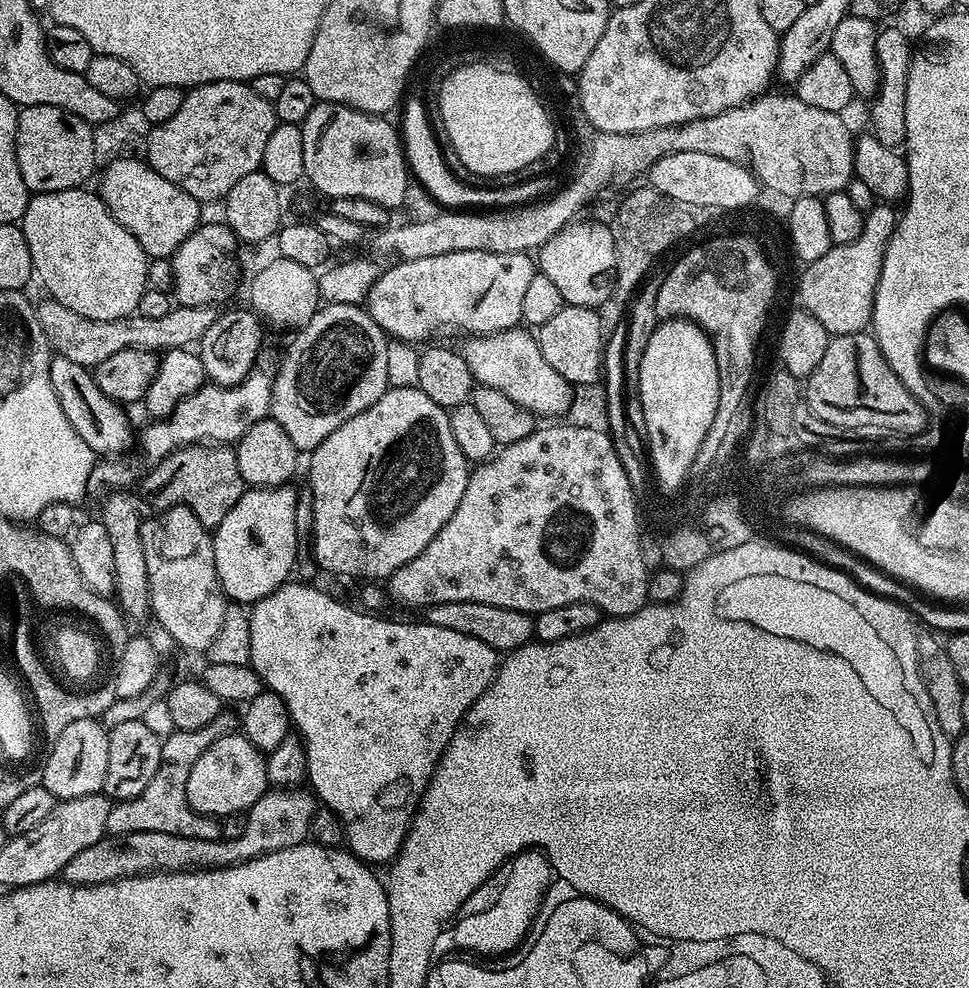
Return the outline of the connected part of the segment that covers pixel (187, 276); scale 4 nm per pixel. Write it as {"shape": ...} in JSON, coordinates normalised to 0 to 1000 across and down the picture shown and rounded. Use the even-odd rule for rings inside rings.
{"shape":[[[207,226],[184,249],[184,253],[176,259],[179,269],[179,283],[181,286],[180,300],[186,308],[204,310],[217,308],[227,310],[230,304],[235,304],[244,296],[244,286],[248,283],[248,267],[244,264],[244,250],[246,244],[241,233],[235,227]]]}

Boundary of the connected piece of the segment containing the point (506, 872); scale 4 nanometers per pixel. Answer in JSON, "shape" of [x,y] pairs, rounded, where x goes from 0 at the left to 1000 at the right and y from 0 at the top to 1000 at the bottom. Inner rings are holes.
{"shape":[[[546,860],[529,866],[519,880],[518,888],[520,892],[515,892],[511,896],[516,903],[516,911],[512,911],[512,919],[508,923],[504,923],[504,927],[491,927],[490,931],[483,930],[482,933],[471,935],[475,939],[475,947],[471,943],[471,949],[487,960],[483,953],[489,949],[489,941],[491,940],[491,962],[497,964],[518,964],[520,970],[520,960],[522,960],[522,951],[526,951],[526,947],[530,945],[530,951],[535,947],[539,947],[539,953],[533,953],[533,959],[543,957],[543,949],[547,949],[548,942],[551,941],[551,929],[545,931],[545,923],[547,923],[547,911],[561,911],[566,904],[566,898],[572,894],[570,873],[566,867],[556,860]]]}

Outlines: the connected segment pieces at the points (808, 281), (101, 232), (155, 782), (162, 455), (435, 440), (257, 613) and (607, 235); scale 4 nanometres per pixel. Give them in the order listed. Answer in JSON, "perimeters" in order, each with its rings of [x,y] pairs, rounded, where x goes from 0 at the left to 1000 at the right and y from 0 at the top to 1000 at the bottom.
{"perimeters":[[[[905,204],[892,216],[890,237],[876,247],[865,247],[833,268],[826,279],[825,311],[835,316],[859,340],[891,336],[900,326],[900,303],[910,273],[912,251],[925,232],[927,215],[920,205]]],[[[84,188],[59,194],[39,194],[30,201],[23,230],[31,253],[36,274],[45,282],[50,290],[49,299],[55,304],[72,310],[72,314],[80,314],[89,322],[98,324],[117,324],[130,322],[143,313],[147,298],[154,290],[153,267],[155,260],[149,256],[142,241],[126,229],[114,217],[114,213],[98,193],[90,194]]],[[[215,733],[208,739],[182,739],[176,743],[179,745],[174,749],[172,746],[167,752],[167,771],[163,775],[163,783],[155,787],[155,796],[151,796],[151,800],[147,800],[144,806],[139,806],[136,810],[123,811],[114,820],[109,836],[115,845],[129,846],[135,842],[163,840],[167,844],[184,844],[188,848],[222,851],[228,849],[228,831],[200,821],[190,803],[200,771],[204,771],[206,764],[229,744],[228,738],[223,733]]],[[[271,370],[261,372],[260,378],[240,393],[230,393],[227,389],[212,388],[199,401],[178,416],[172,423],[161,423],[149,437],[149,457],[157,468],[169,466],[184,453],[196,449],[222,447],[232,451],[248,445],[262,427],[273,424],[281,416],[281,387],[283,381]]],[[[401,393],[374,419],[365,419],[361,427],[349,431],[341,443],[333,445],[326,454],[320,459],[322,471],[318,474],[318,490],[322,493],[322,559],[326,562],[326,567],[338,579],[344,579],[347,583],[368,583],[372,589],[396,589],[409,580],[415,573],[419,573],[444,549],[448,549],[448,543],[464,528],[464,522],[469,516],[473,516],[473,508],[477,508],[477,500],[481,500],[481,488],[485,477],[485,467],[479,462],[477,455],[470,447],[469,438],[465,435],[465,423],[463,418],[452,407],[445,403],[440,403],[436,395],[428,393]]],[[[298,589],[283,597],[275,605],[258,615],[258,675],[268,684],[268,691],[278,700],[282,700],[294,712],[298,721],[300,736],[308,742],[316,759],[318,768],[317,793],[327,811],[341,819],[355,833],[355,848],[358,861],[381,877],[388,874],[404,876],[413,865],[413,858],[438,809],[438,802],[446,791],[454,765],[471,738],[479,731],[479,725],[491,707],[508,693],[514,675],[514,662],[502,650],[485,646],[485,642],[473,642],[473,638],[460,638],[457,634],[448,634],[441,630],[434,632],[416,632],[413,628],[395,628],[392,621],[381,621],[370,614],[362,615],[351,607],[346,607],[338,599],[330,595],[321,595],[318,591]]],[[[602,223],[587,225],[580,234],[572,237],[572,241],[568,241],[568,245],[557,250],[555,271],[563,277],[563,281],[569,281],[576,288],[583,308],[618,313],[632,294],[635,273],[634,241],[626,226],[610,227],[609,224]]]]}

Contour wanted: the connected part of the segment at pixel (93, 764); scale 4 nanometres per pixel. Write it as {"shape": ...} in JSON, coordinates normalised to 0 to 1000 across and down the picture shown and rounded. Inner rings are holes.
{"shape":[[[85,727],[80,731],[72,731],[72,735],[68,735],[68,739],[61,741],[60,751],[56,751],[50,768],[43,774],[45,798],[52,800],[52,804],[56,804],[59,811],[97,806],[106,799],[109,791],[109,777],[114,771],[111,743],[112,738],[108,737],[106,732],[99,727]]]}

